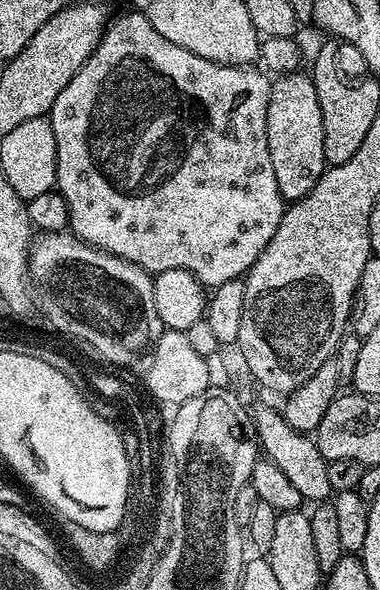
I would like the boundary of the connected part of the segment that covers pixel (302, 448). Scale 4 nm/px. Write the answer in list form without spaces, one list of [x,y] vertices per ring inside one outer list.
[[[259,408],[253,412],[253,432],[257,437],[258,447],[266,459],[275,463],[285,477],[293,482],[293,487],[301,494],[304,501],[327,502],[333,493],[329,486],[329,470],[327,461],[317,450],[314,439],[310,435],[300,434],[283,417],[282,411],[271,408]]]

